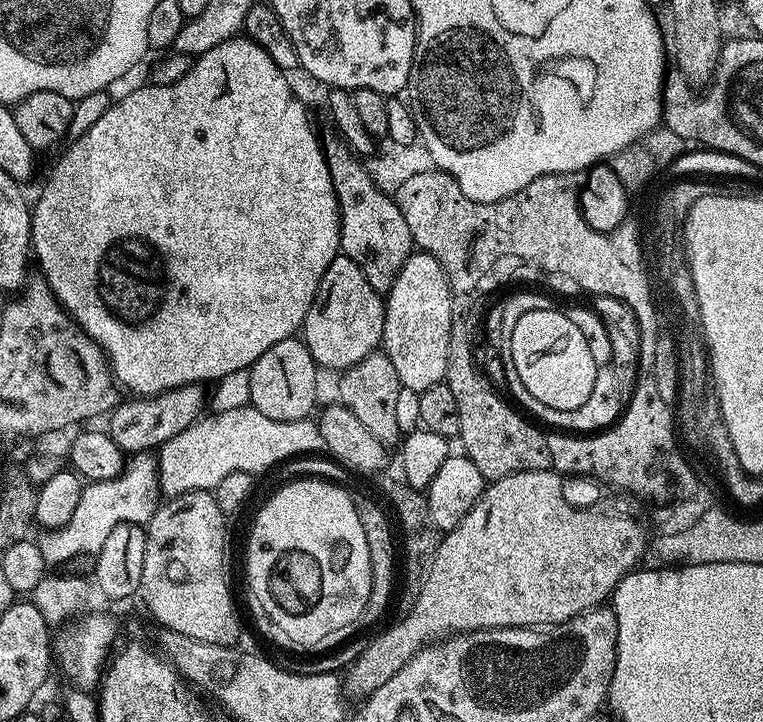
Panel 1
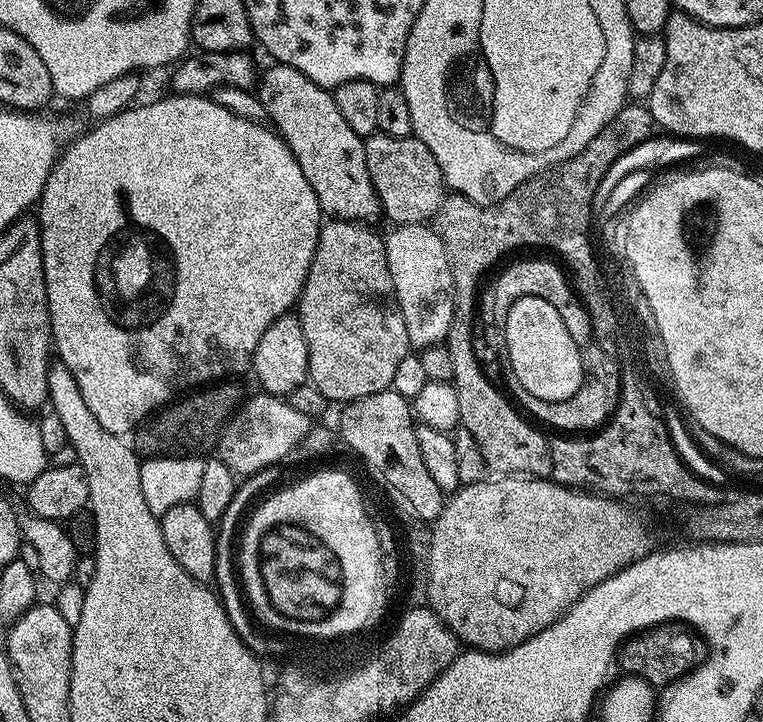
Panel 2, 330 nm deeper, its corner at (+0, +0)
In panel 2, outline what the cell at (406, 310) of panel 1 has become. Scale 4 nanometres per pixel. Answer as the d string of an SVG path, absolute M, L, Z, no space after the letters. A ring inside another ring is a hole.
M427 223L398 224L391 230L392 233L384 236L384 249L398 306L402 310L402 322L406 322L408 343L416 350L430 348L433 344L444 344L448 339L456 305L446 246L435 227Z

